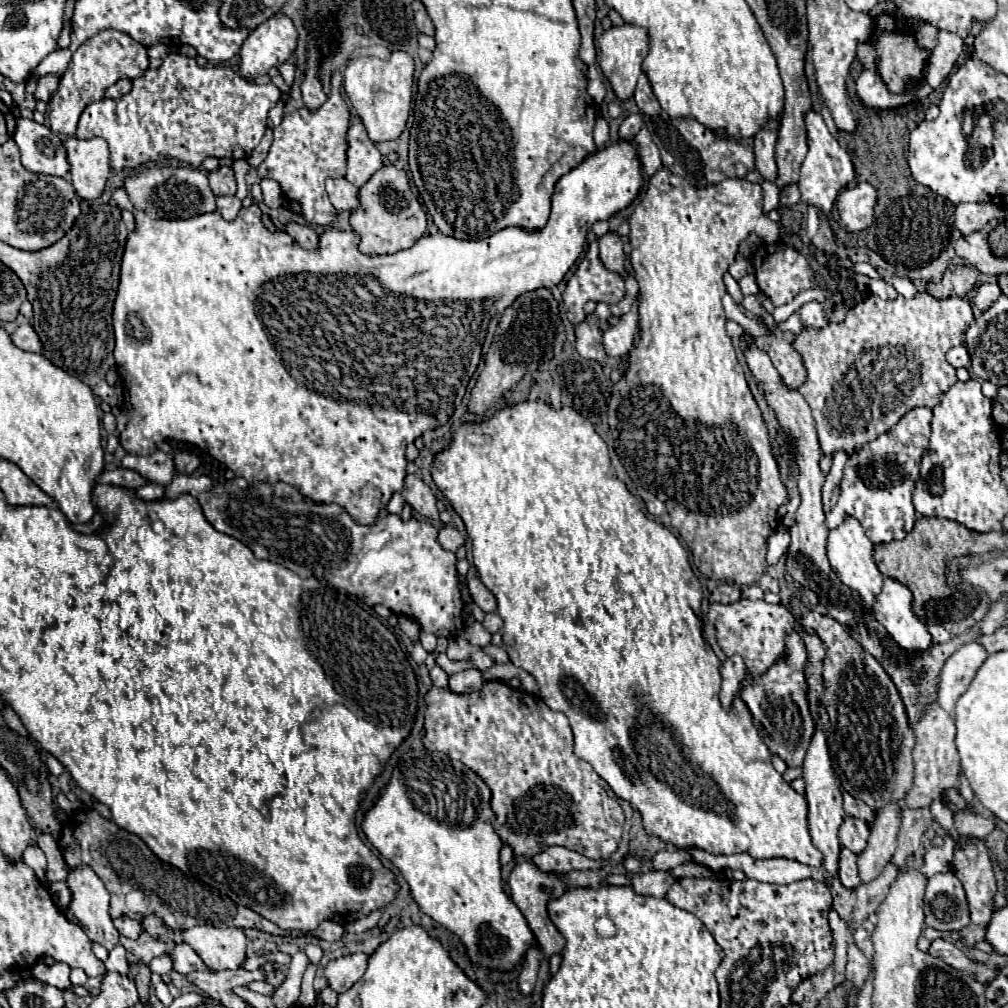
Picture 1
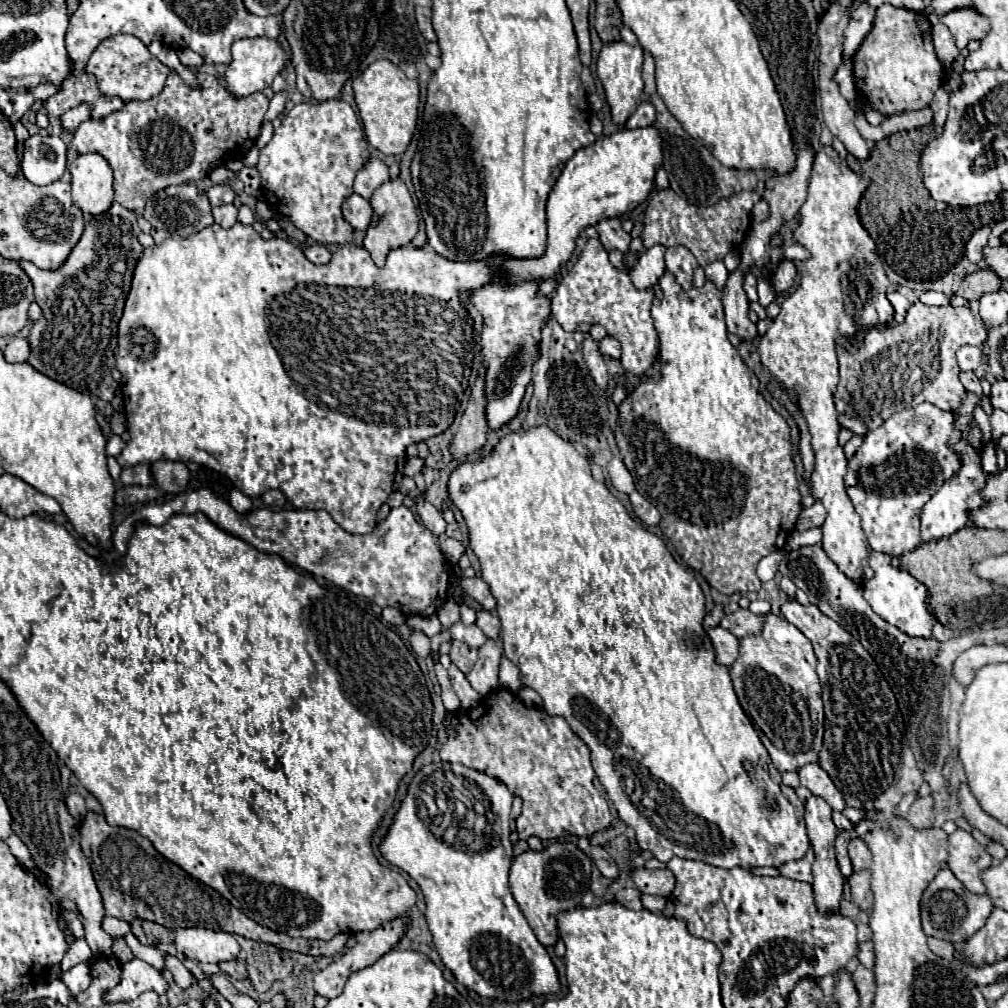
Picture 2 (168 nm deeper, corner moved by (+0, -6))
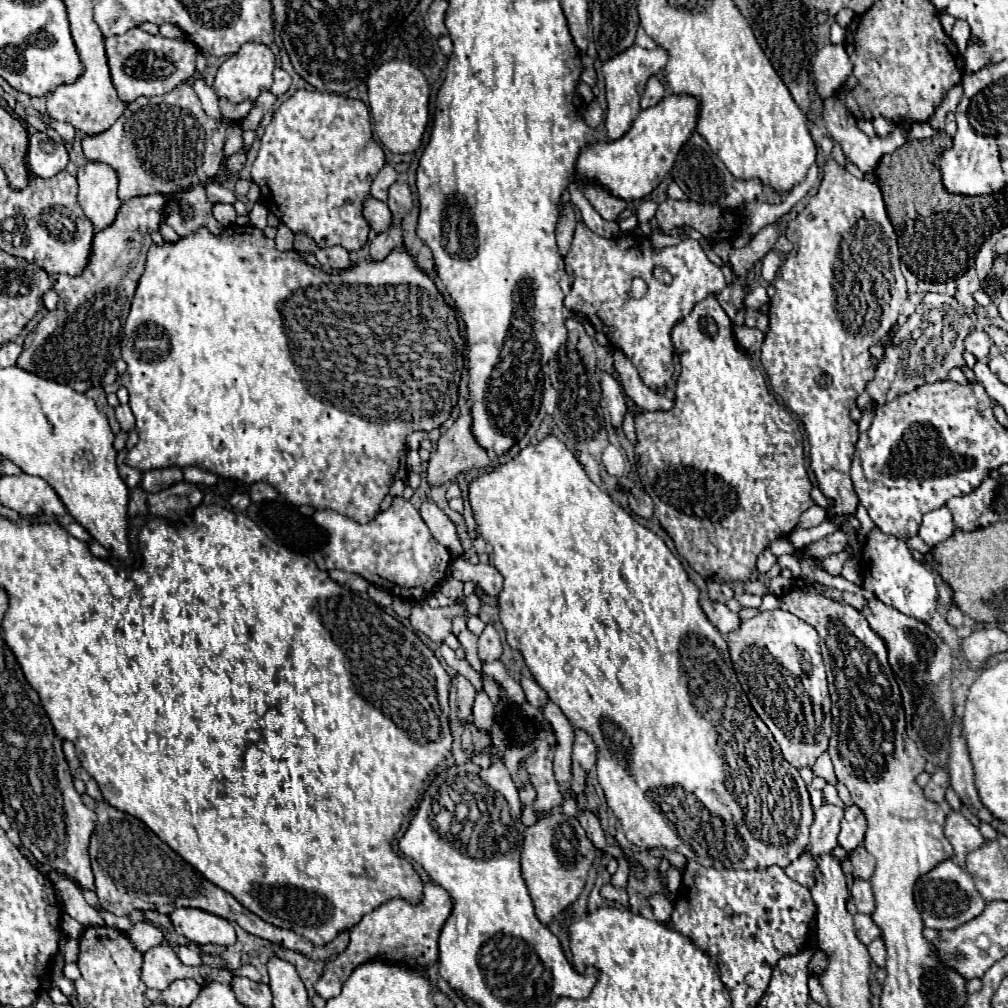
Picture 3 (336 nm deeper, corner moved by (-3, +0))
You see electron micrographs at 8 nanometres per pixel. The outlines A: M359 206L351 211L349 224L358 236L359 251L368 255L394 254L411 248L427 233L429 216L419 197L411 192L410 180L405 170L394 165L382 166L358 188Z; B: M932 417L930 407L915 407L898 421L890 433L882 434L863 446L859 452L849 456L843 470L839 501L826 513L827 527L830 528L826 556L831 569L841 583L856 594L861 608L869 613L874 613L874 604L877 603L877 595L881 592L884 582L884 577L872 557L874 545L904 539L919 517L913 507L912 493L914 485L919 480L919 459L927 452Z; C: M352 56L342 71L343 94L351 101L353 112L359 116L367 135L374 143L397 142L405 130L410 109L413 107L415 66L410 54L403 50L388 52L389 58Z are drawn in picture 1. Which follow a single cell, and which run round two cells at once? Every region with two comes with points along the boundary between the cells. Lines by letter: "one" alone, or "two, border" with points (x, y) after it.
A: one
B: two, border (830, 529), (851, 516), (858, 522), (864, 534), (874, 544)
C: one

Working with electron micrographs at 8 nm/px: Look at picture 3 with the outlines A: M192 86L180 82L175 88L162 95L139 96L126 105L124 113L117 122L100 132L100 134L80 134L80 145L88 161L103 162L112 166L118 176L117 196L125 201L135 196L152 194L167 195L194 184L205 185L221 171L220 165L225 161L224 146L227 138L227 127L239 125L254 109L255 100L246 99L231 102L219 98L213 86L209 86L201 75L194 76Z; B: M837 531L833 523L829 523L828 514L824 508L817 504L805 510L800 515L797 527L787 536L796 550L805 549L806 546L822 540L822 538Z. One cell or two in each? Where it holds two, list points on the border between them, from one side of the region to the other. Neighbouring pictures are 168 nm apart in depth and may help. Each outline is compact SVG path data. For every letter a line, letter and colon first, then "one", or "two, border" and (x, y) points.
A: two, border (192, 86), (191, 88), (205, 113), (211, 117), (220, 118), (217, 101), (219, 98)
B: two, border (827, 519), (813, 527), (797, 527)

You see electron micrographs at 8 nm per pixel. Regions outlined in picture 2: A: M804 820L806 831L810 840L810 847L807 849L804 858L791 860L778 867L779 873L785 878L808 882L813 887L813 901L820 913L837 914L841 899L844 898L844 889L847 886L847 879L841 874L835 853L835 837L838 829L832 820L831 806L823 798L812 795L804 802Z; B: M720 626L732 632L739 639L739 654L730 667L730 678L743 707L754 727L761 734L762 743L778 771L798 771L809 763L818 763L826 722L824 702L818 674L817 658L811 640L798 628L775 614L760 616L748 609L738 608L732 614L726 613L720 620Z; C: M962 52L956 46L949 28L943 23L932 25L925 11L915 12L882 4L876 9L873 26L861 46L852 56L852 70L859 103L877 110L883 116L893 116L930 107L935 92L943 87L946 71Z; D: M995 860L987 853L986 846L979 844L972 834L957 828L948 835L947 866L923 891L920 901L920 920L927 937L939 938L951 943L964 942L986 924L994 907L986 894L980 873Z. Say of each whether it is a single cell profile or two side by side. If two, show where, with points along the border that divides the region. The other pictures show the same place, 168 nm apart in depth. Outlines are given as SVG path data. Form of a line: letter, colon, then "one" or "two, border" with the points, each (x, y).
A: two, border (812, 846), (814, 853), (811, 867), (812, 883)
B: two, border (764, 617), (762, 626), (757, 633), (748, 633), (739, 639)
C: two, border (932, 25), (931, 36), (934, 52), (940, 63), (947, 69)
D: two, border (947, 865), (950, 871), (969, 890), (975, 893), (985, 893)

